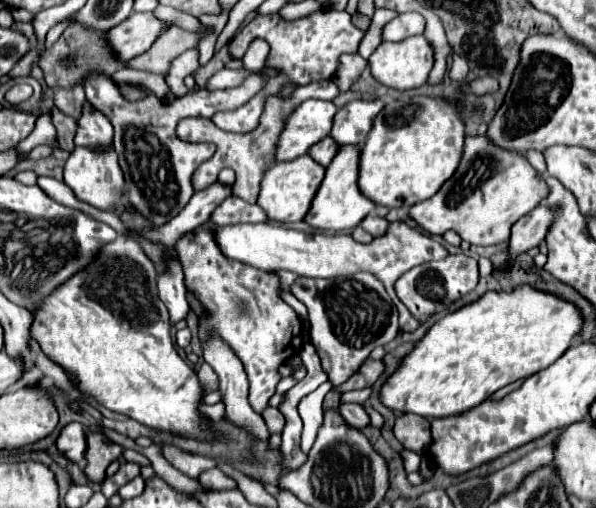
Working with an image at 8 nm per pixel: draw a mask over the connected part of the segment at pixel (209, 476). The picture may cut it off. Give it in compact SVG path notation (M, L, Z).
M218 467L214 469L208 469L204 473L200 473L200 483L210 487L210 489L218 489L218 491L224 491L224 489L234 489L236 487L236 481L230 479L228 475L224 475Z

